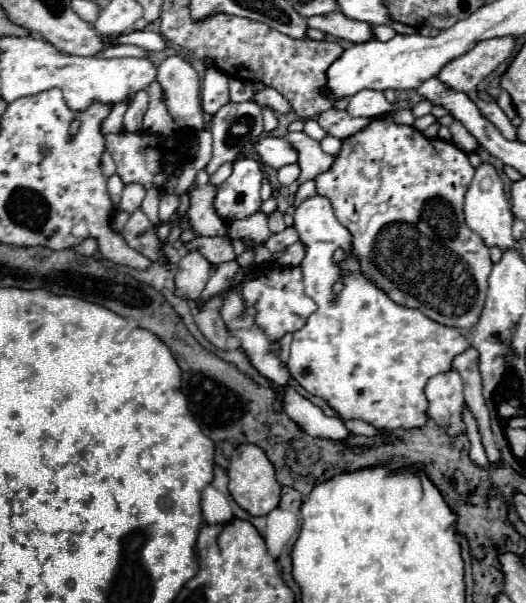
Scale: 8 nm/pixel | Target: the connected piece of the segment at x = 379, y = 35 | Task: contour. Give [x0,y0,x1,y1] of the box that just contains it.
[373,25,397,41]

